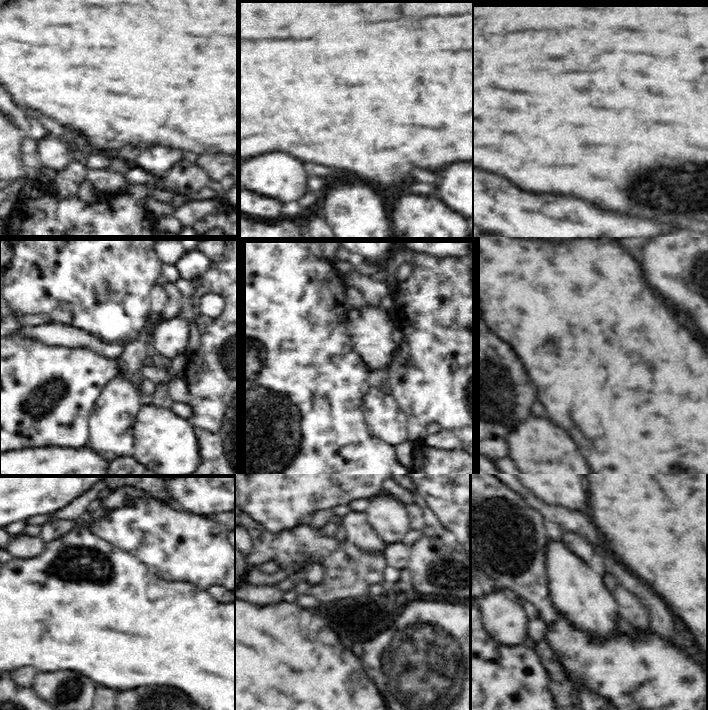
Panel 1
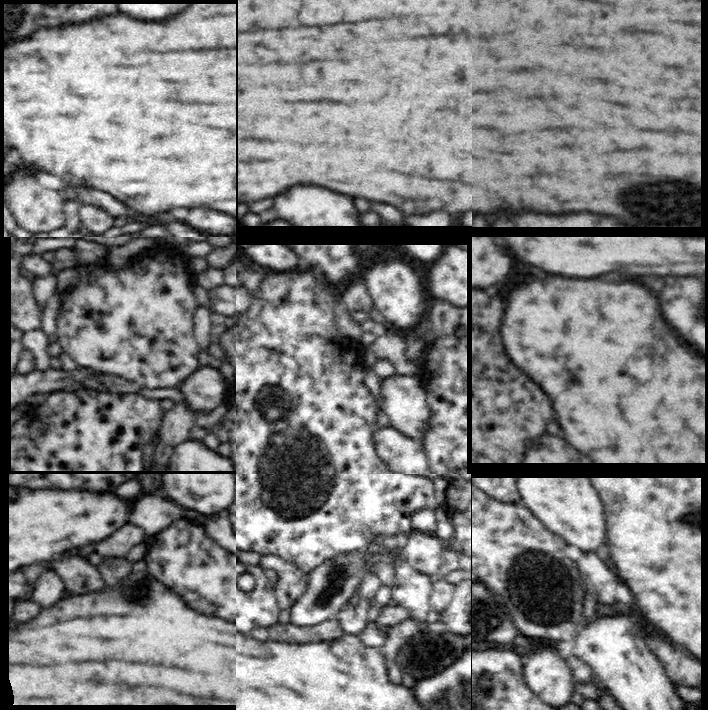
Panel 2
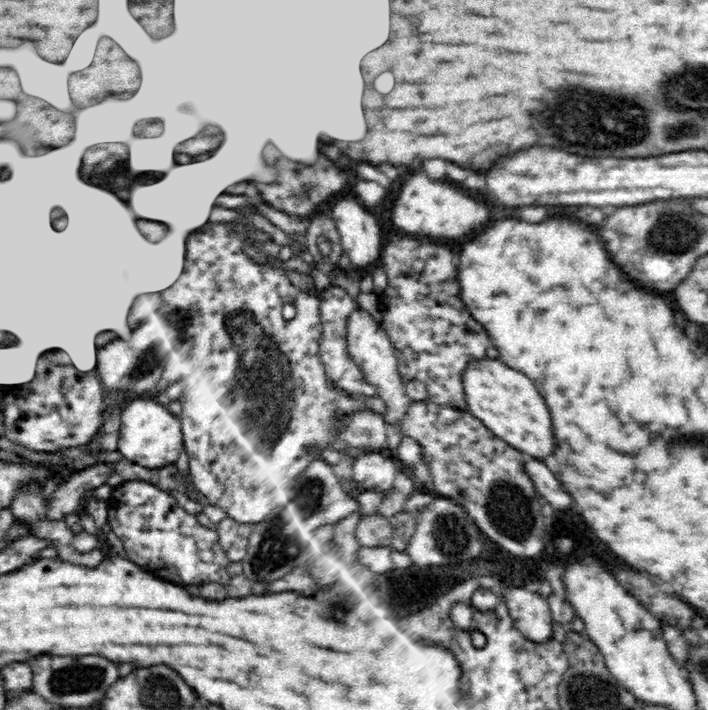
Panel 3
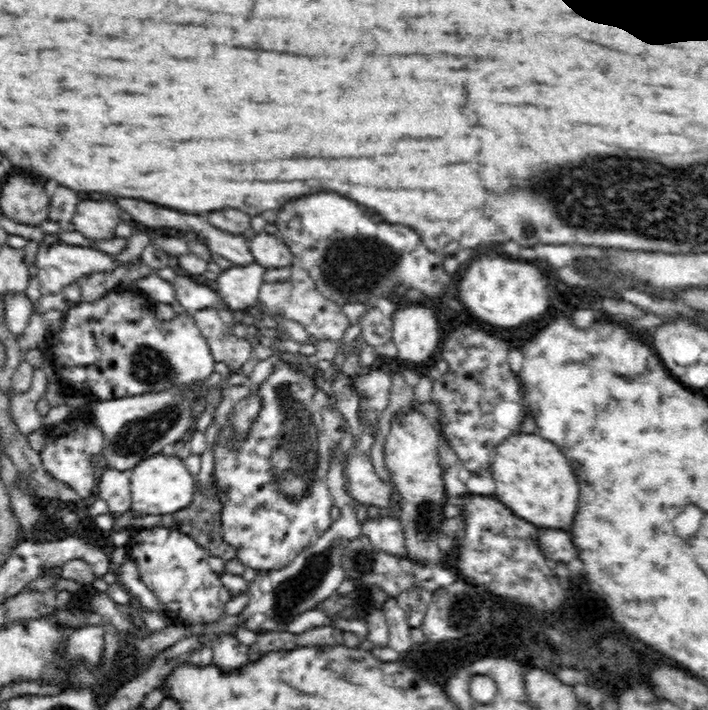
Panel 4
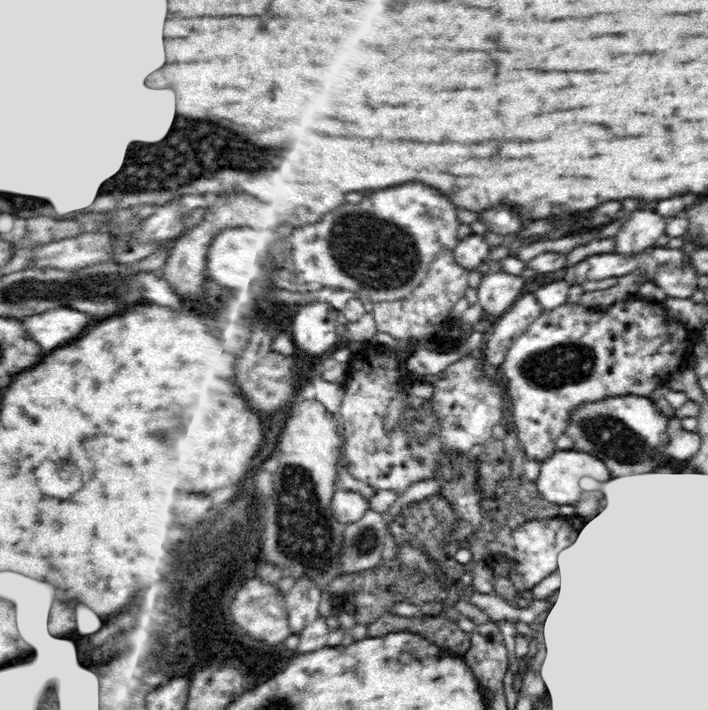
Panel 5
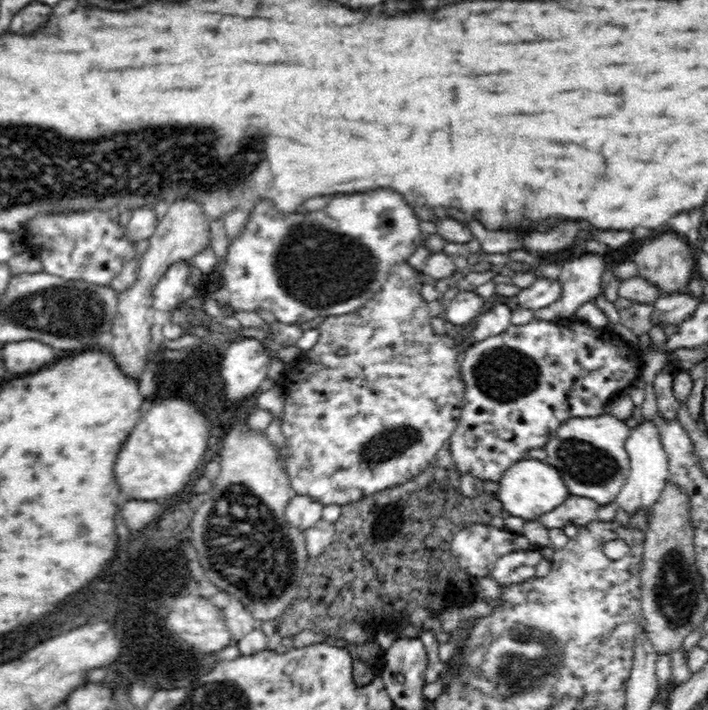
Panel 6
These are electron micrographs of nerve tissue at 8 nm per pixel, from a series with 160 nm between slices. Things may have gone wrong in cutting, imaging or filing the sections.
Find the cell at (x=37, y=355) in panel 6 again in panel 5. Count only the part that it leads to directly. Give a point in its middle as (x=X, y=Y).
(x=49, y=330)

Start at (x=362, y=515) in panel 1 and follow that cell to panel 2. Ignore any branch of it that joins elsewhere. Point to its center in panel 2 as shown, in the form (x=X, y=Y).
(x=412, y=589)

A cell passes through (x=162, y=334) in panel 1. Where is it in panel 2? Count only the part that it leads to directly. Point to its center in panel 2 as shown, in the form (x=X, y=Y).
(x=203, y=392)

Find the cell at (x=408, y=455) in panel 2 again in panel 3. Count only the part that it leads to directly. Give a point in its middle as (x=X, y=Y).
(x=336, y=305)

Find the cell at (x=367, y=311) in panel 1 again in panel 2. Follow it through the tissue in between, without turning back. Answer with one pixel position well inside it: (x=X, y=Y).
(x=403, y=399)

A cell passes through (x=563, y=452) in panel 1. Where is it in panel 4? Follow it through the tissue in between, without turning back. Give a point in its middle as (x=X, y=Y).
(x=534, y=477)

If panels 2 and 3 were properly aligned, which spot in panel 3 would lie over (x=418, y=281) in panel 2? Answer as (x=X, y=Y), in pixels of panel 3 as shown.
(x=368, y=197)

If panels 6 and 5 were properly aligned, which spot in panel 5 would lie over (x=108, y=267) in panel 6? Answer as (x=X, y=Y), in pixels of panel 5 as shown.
(x=147, y=248)

